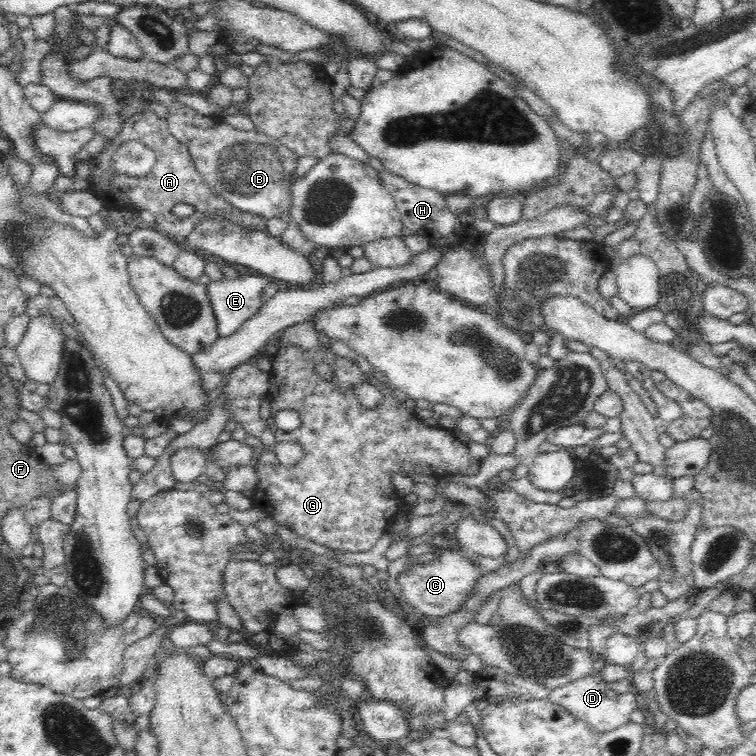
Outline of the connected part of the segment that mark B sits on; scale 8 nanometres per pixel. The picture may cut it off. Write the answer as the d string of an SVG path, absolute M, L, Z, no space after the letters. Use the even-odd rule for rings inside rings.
M166 89L154 90L151 99L166 106L169 131L188 147L193 165L208 186L241 212L258 214L266 220L281 216L291 202L291 177L299 158L295 152L256 130L238 130L216 117L201 115L172 98Z

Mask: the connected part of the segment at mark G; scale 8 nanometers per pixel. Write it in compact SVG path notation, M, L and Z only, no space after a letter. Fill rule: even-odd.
M319 341L318 348L304 350L297 346L281 347L275 354L273 365L269 370L270 418L268 429L276 442L292 442L302 446L304 458L296 466L286 467L272 451L260 451L256 475L258 483L252 491L252 507L261 509L278 525L285 526L298 536L311 540L320 546L332 550L348 552L368 552L378 539L388 532L400 513L400 502L409 501L400 498L393 490L389 477L391 475L423 474L442 478L454 472L464 472L476 476L480 463L469 454L466 443L461 442L450 430L440 427L430 427L421 424L411 409L404 408L403 402L393 397L386 397L384 402L375 409L368 409L360 404L354 393L354 385L366 383L372 372L360 371L358 365L351 359L342 358L332 352L328 343ZM325 362L333 370L333 382L324 382L316 373L316 365ZM280 410L293 410L300 415L300 428L294 432L278 430L274 424L274 414Z

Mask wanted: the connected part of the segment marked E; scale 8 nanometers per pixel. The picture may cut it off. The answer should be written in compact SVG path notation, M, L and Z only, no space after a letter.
M240 274L232 279L210 281L207 295L220 337L234 334L249 318L264 306L264 288L267 277Z

